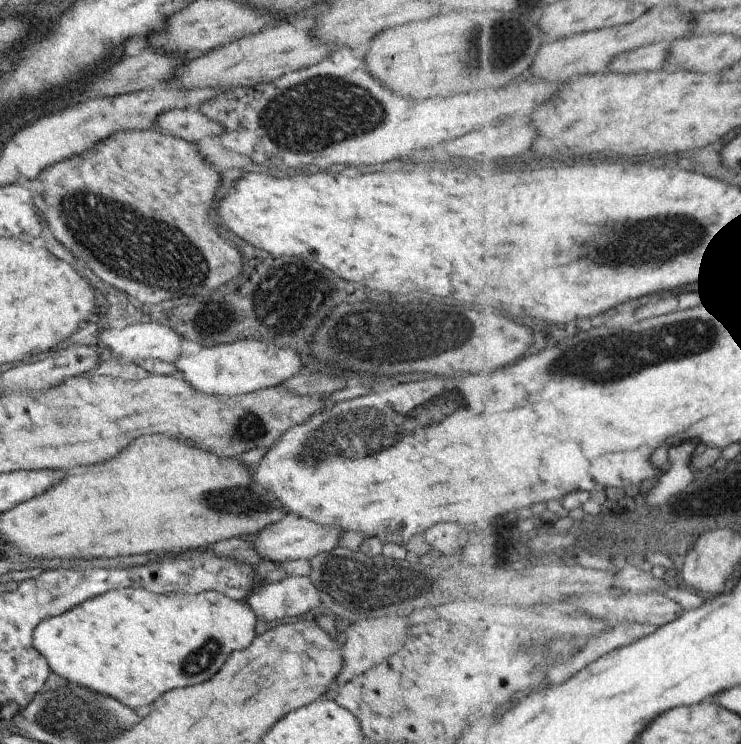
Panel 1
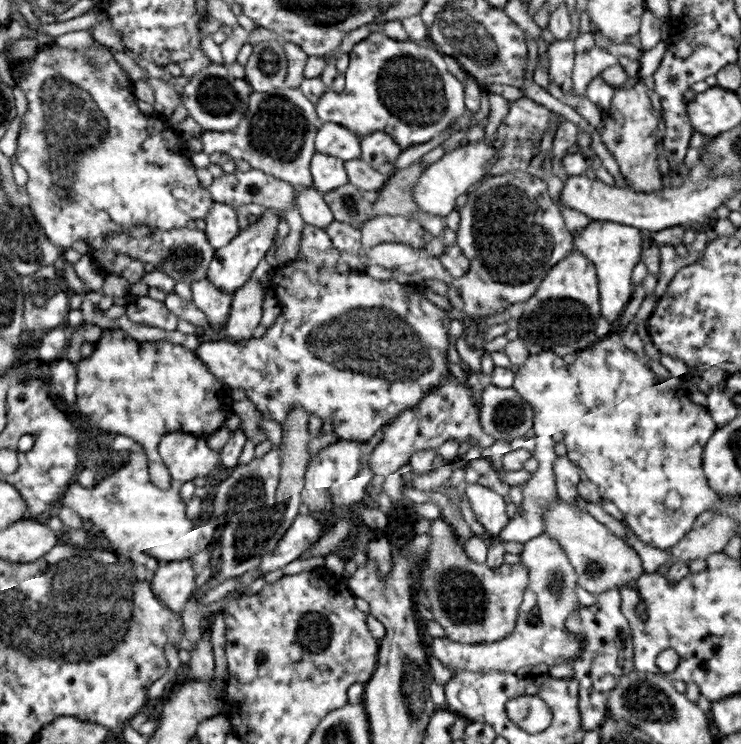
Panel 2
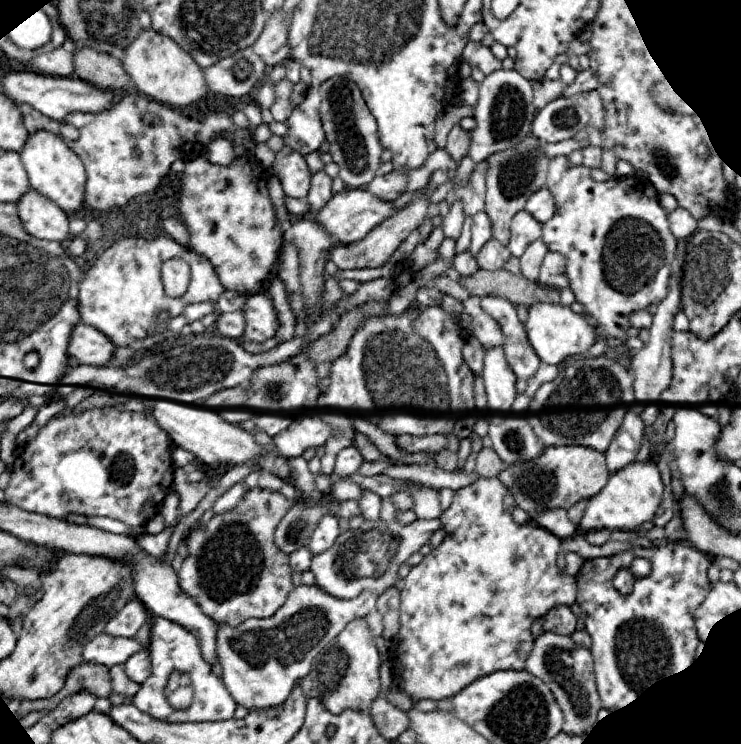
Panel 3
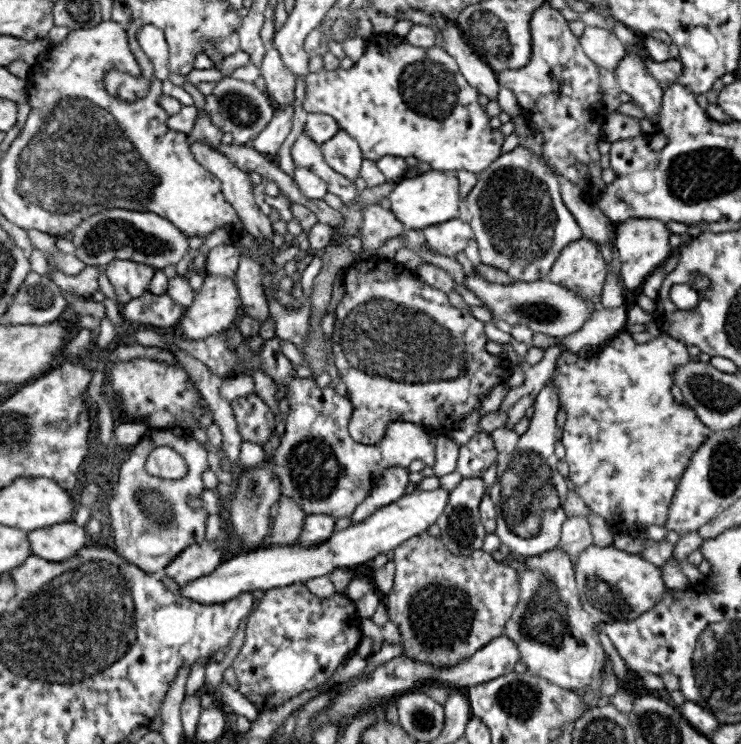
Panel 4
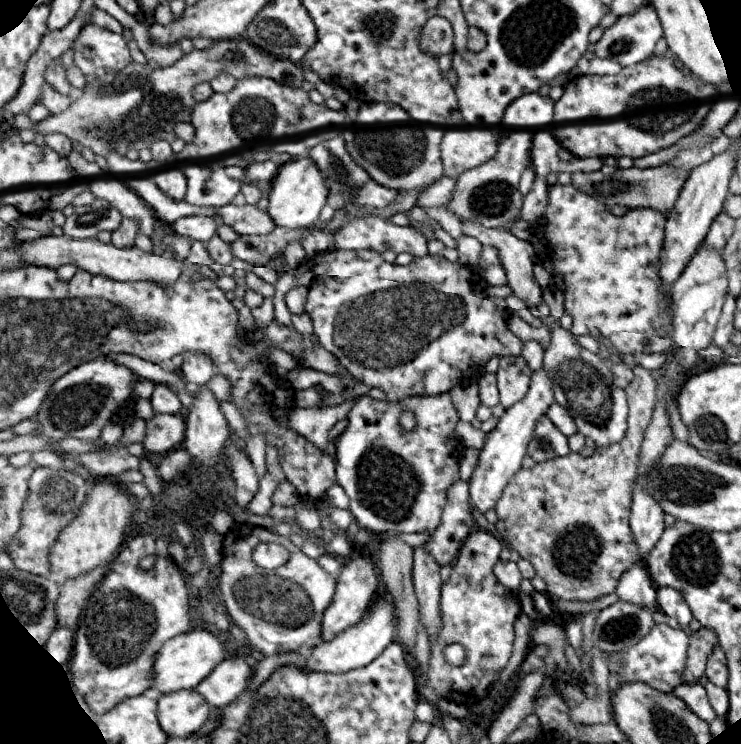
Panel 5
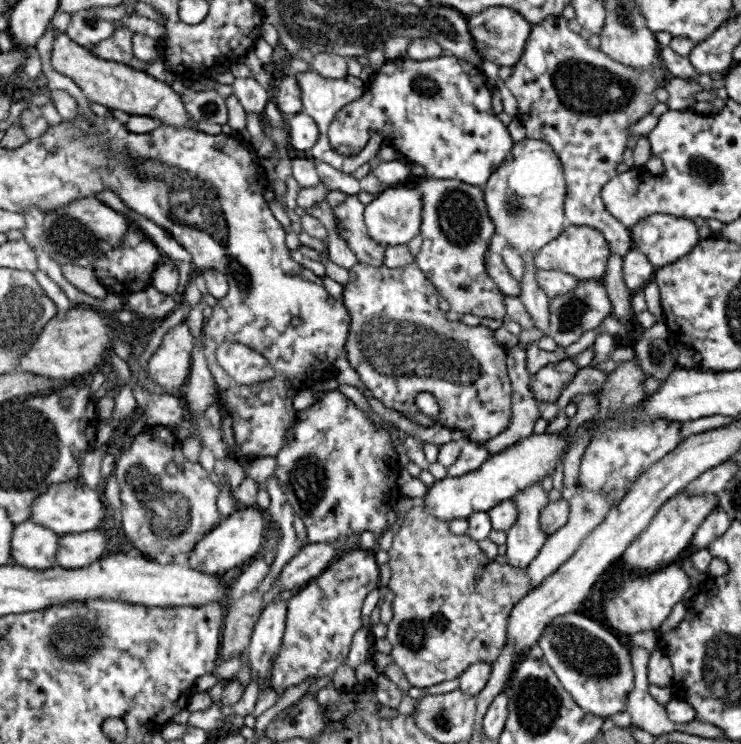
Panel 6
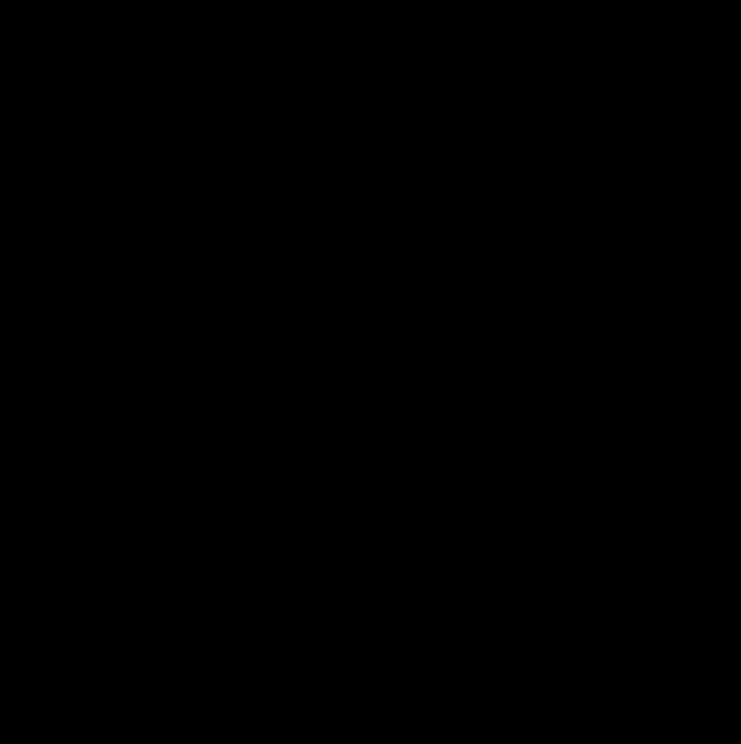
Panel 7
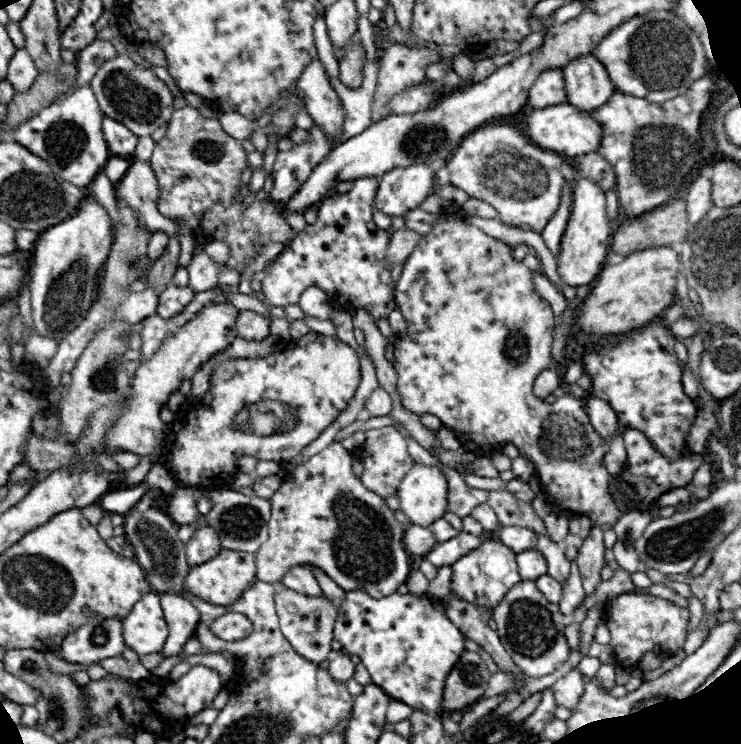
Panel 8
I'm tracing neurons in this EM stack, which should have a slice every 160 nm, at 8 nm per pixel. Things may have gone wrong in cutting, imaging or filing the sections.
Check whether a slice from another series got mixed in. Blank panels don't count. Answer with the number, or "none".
1

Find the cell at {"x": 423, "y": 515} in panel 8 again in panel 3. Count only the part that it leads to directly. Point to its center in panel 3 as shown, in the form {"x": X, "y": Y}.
{"x": 554, "y": 331}

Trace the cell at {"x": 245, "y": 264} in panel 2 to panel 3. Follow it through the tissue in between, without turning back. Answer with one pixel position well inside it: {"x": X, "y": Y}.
{"x": 350, "y": 214}

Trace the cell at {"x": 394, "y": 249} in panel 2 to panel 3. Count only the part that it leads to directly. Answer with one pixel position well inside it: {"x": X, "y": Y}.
{"x": 513, "y": 438}

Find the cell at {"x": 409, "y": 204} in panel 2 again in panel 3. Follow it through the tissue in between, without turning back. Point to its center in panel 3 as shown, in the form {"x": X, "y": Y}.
{"x": 519, "y": 290}

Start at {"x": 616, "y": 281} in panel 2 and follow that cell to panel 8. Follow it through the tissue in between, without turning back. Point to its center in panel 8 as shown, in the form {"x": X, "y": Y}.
{"x": 145, "y": 629}

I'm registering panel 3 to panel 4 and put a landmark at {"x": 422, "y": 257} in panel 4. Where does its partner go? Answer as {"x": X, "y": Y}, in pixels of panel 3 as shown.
{"x": 493, "y": 359}

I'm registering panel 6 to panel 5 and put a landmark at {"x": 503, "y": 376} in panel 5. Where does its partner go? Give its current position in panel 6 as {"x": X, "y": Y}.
{"x": 468, "y": 448}

